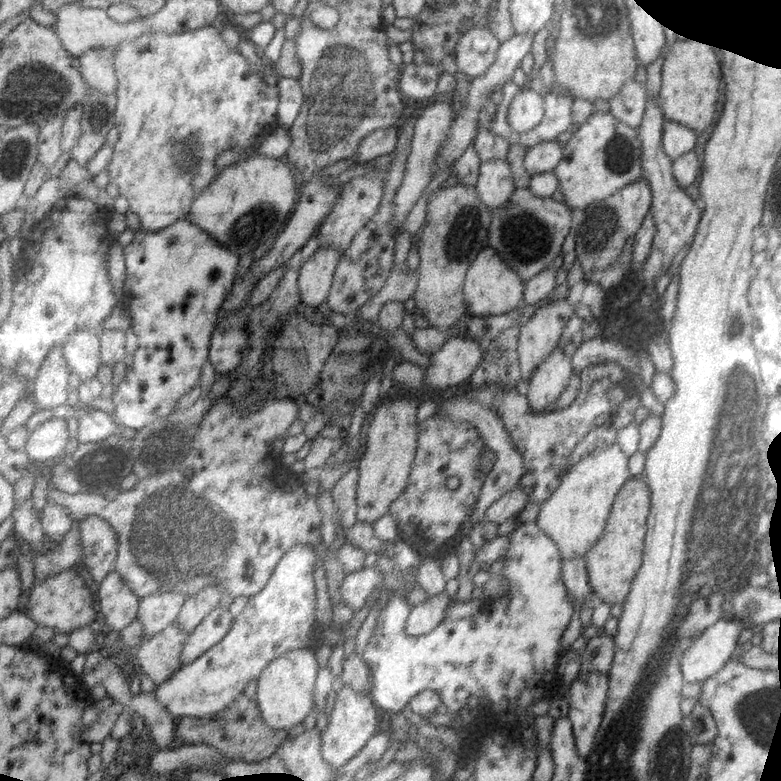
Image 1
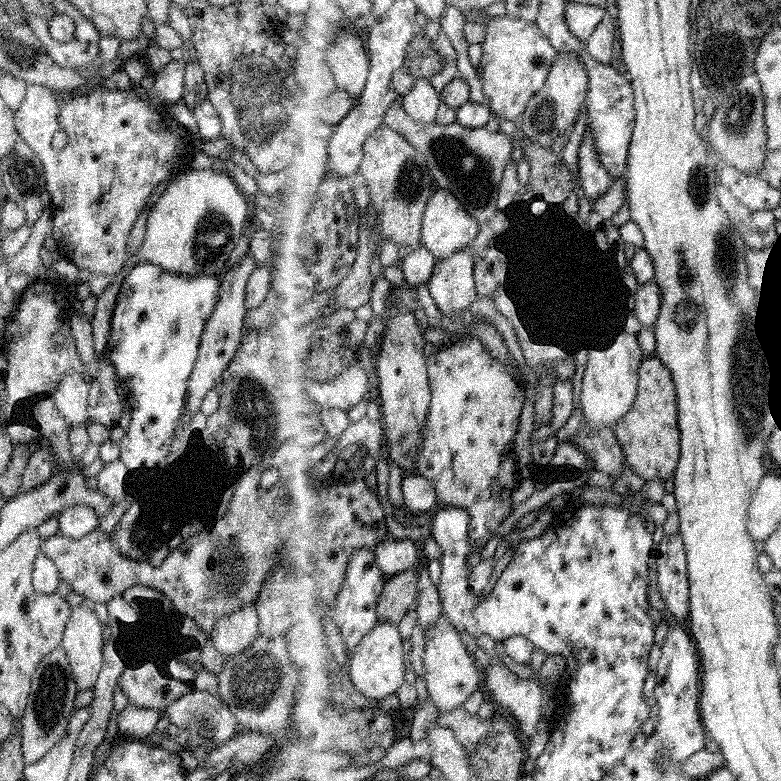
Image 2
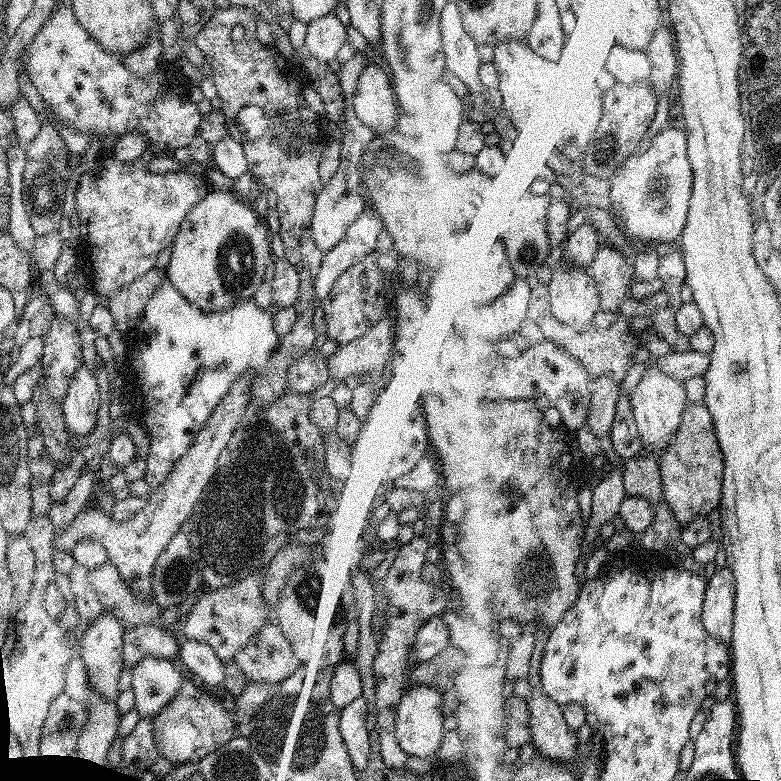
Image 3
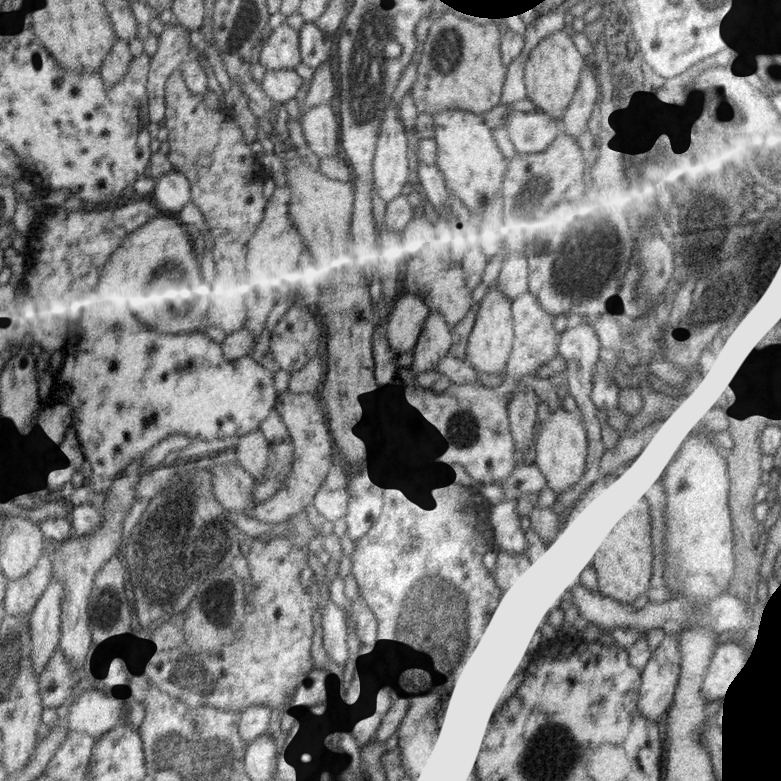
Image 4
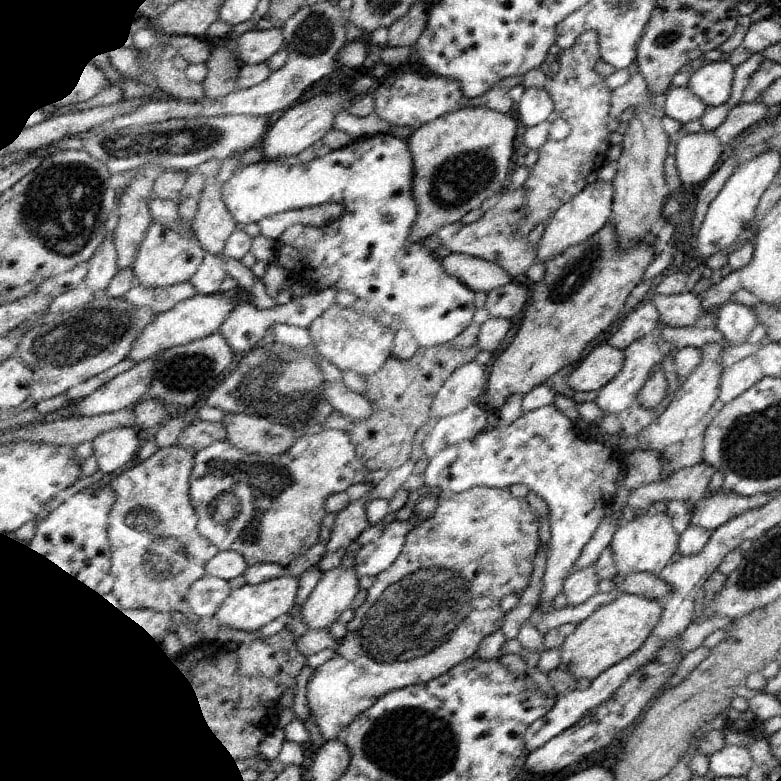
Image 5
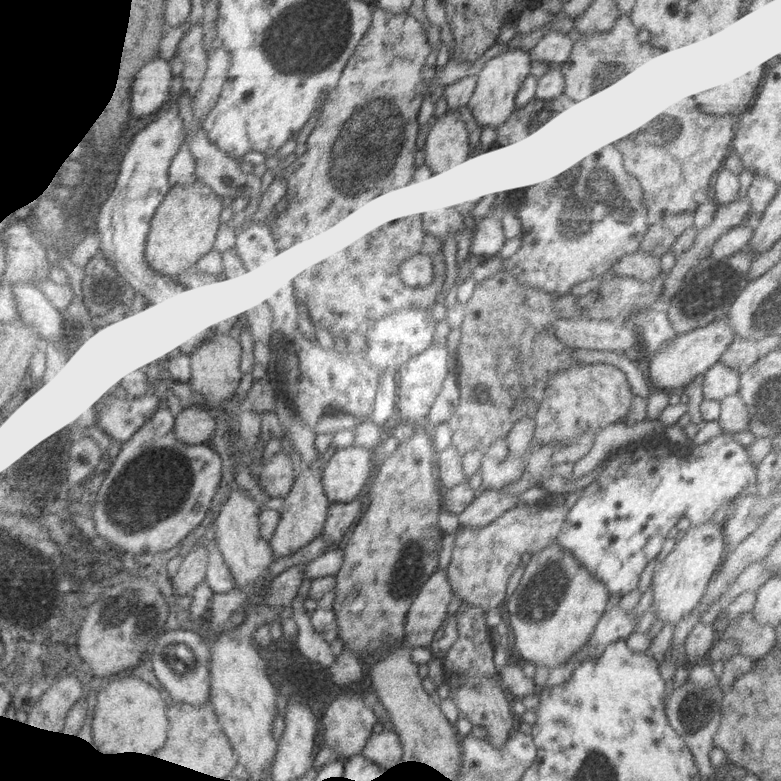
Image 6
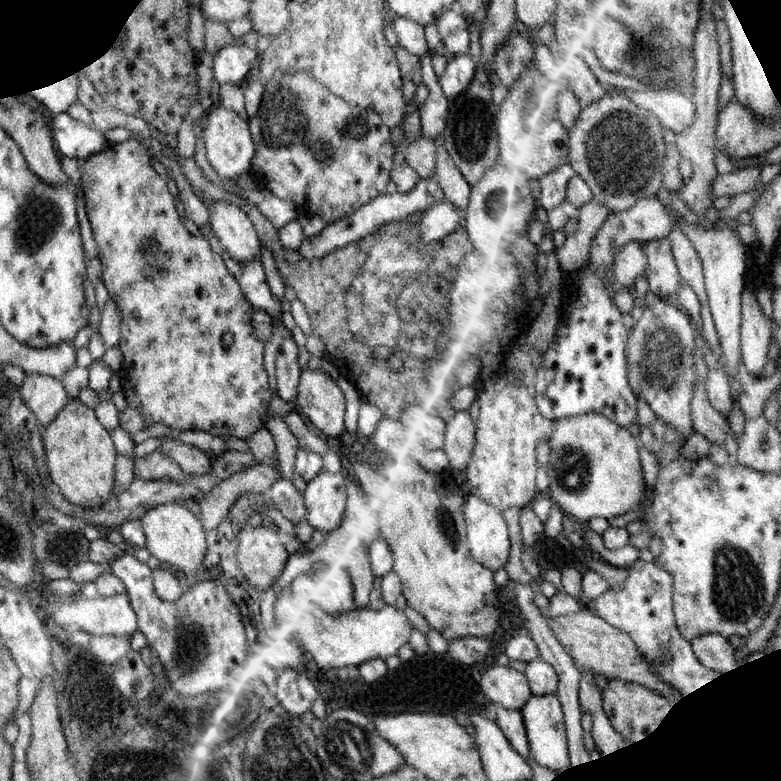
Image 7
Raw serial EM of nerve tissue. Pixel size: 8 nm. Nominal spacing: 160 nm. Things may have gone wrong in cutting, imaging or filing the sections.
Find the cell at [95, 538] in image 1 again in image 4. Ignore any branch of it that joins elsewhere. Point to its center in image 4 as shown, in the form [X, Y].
[57, 684]

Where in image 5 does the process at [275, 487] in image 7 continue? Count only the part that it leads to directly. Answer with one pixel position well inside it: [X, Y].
[578, 480]

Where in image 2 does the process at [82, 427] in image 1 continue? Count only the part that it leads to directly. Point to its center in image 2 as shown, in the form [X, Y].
[115, 479]

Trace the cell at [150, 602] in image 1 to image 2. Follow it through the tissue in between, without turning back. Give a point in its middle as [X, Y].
[234, 633]

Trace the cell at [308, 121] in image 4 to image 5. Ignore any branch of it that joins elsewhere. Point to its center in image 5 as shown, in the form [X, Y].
[697, 156]

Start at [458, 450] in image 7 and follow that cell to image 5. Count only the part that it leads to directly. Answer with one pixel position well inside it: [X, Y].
[478, 275]

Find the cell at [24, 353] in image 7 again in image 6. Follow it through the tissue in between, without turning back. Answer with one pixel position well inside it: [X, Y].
[190, 50]

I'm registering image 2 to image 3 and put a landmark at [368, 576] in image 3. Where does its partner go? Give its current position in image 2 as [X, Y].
[321, 507]

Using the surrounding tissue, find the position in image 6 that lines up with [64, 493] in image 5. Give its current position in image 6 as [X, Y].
[753, 118]

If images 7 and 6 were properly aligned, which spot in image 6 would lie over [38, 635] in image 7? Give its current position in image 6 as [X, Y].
[22, 339]

